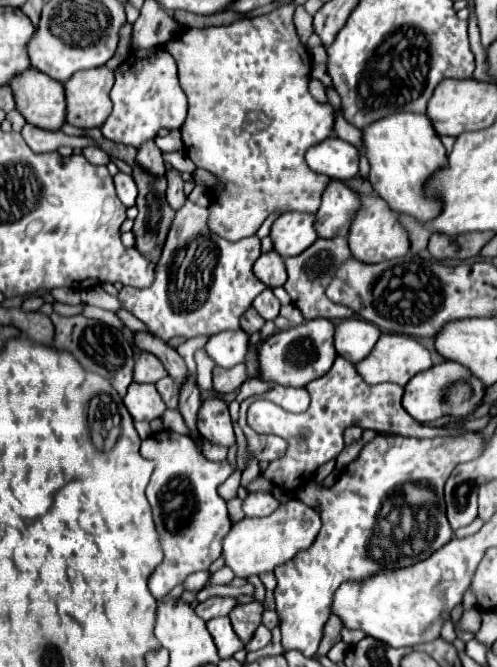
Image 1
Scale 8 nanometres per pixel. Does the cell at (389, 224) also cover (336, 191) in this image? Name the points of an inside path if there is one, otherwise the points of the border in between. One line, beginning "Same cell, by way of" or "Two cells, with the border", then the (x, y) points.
Two cells, with the border (347, 237), (348, 232), (350, 231), (352, 218), (355, 217), (355, 213), (360, 209), (360, 199), (358, 198), (358, 195), (355, 192)

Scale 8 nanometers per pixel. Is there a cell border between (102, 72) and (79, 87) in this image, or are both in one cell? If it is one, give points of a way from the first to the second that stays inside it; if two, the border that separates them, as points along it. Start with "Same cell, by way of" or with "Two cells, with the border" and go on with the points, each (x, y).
Same cell, by way of (92, 82)

